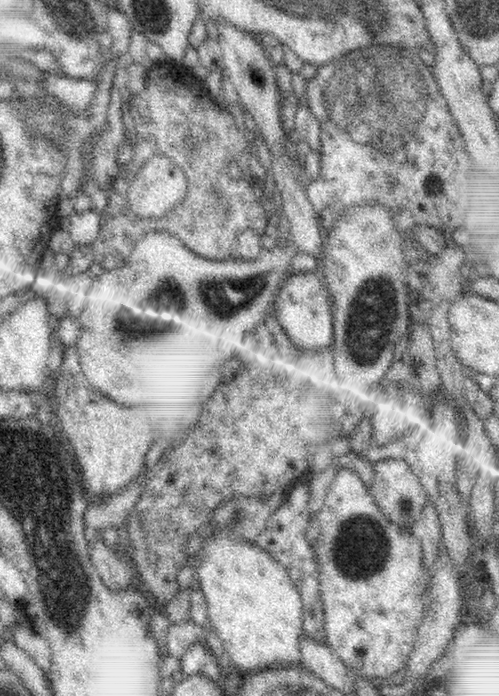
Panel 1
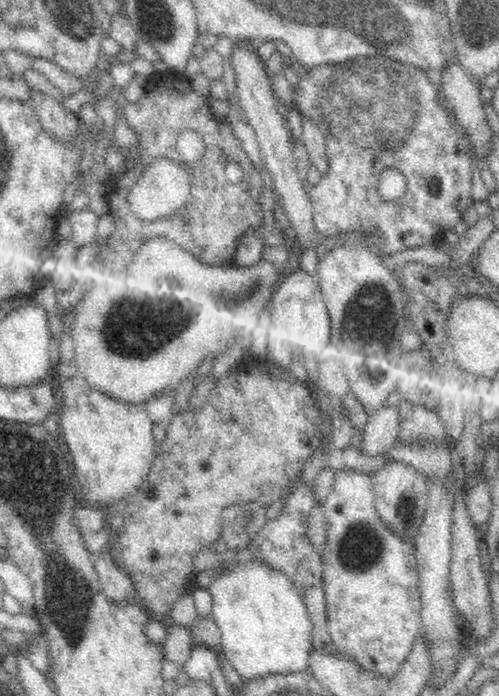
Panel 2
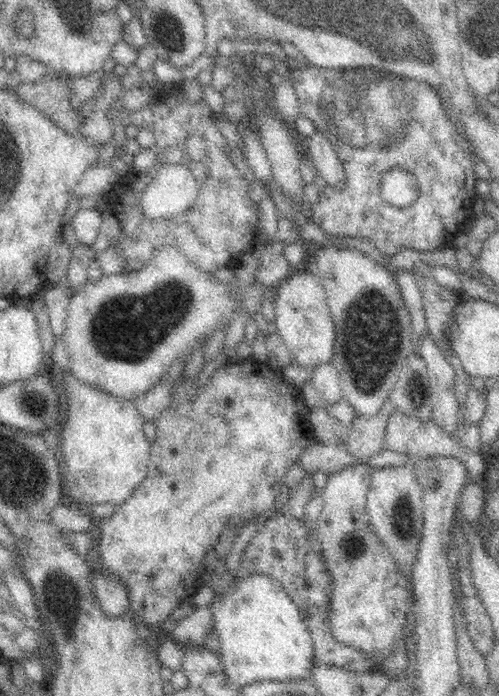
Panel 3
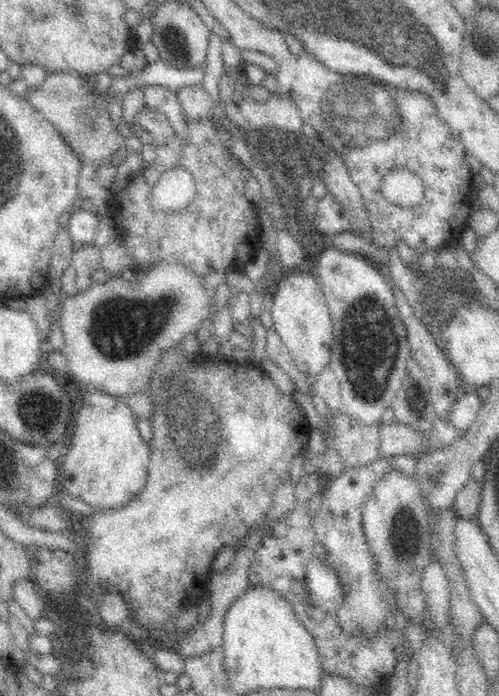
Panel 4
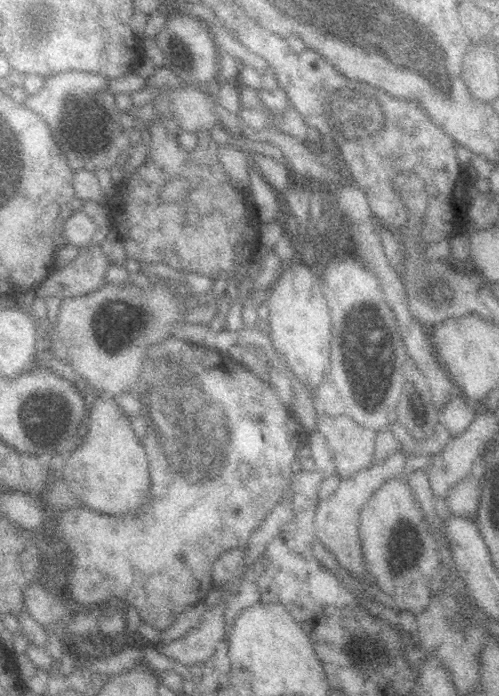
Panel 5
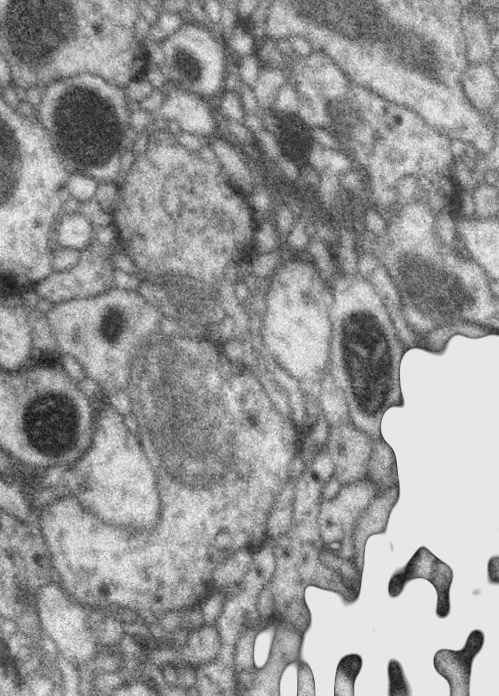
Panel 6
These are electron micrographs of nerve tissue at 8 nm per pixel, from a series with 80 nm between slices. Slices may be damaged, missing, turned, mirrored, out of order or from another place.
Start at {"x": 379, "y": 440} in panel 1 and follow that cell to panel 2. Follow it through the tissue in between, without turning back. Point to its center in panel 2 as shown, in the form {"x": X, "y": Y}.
{"x": 381, "y": 432}

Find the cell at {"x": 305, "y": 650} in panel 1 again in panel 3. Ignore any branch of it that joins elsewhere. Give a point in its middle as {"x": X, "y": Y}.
{"x": 354, "y": 695}

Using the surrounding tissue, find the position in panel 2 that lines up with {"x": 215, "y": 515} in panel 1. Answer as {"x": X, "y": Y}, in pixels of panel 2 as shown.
{"x": 216, "y": 514}

